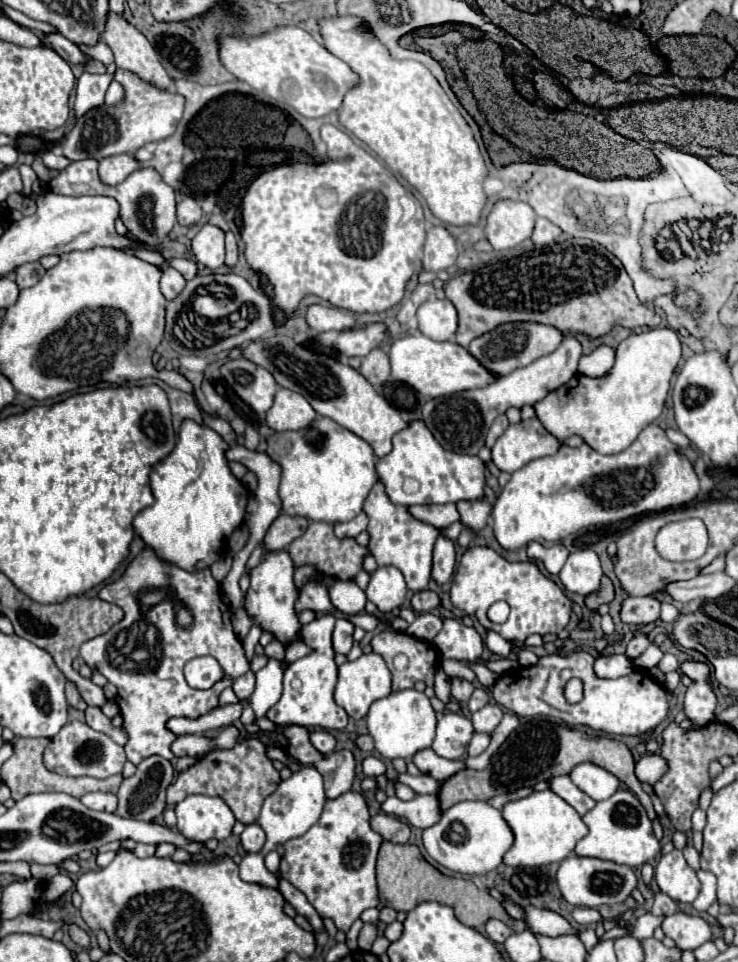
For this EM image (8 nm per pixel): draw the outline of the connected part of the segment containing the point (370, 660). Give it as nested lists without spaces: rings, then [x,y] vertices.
[[[364,653],[356,661],[346,661],[338,667],[338,683],[336,683],[334,699],[352,719],[362,719],[376,699],[390,695],[392,691],[390,683],[392,683],[392,673],[386,667],[384,659],[376,653]]]

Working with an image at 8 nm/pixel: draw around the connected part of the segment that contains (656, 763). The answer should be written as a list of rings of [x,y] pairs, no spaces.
[[[646,753],[636,763],[636,777],[648,785],[654,785],[666,771],[668,771],[666,759],[662,759],[662,755],[656,753]]]

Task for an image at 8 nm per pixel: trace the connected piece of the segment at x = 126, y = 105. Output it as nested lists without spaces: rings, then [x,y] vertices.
[[[116,69],[114,81],[118,81],[124,87],[124,99],[116,105],[94,107],[86,115],[76,119],[74,127],[62,141],[62,153],[68,159],[72,161],[80,161],[88,157],[104,159],[120,153],[134,155],[144,143],[166,139],[176,131],[184,111],[182,95],[162,91],[152,83],[138,79],[138,75],[126,69]]]

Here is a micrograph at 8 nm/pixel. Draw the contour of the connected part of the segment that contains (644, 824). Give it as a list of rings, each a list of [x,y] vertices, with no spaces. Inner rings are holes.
[[[618,789],[612,797],[598,801],[596,807],[588,811],[582,819],[588,825],[588,835],[576,843],[574,851],[580,857],[598,857],[620,865],[638,867],[654,859],[656,853],[660,853],[660,841],[654,837],[652,823],[644,807],[636,799],[636,795],[626,789]]]

